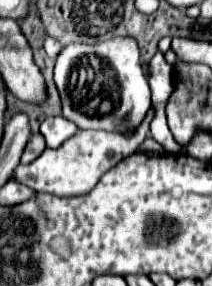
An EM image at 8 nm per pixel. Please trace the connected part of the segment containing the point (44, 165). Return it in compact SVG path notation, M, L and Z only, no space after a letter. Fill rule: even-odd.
M151 106L145 119L138 127L134 136L122 136L118 132L104 132L104 130L78 130L74 138L66 140L60 148L46 148L32 164L18 166L16 168L16 182L32 188L34 192L46 192L54 196L80 196L88 194L102 174L116 166L126 156L134 154L138 146L150 136L150 122L154 116L154 108Z

